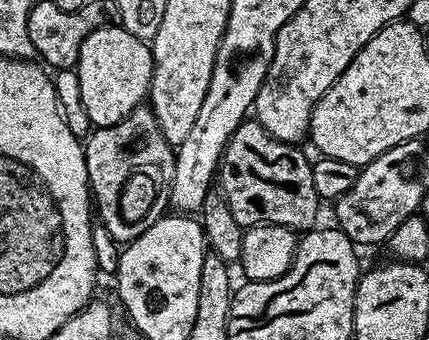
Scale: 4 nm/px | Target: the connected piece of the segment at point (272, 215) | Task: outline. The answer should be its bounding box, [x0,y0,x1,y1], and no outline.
[218,121,322,233]

